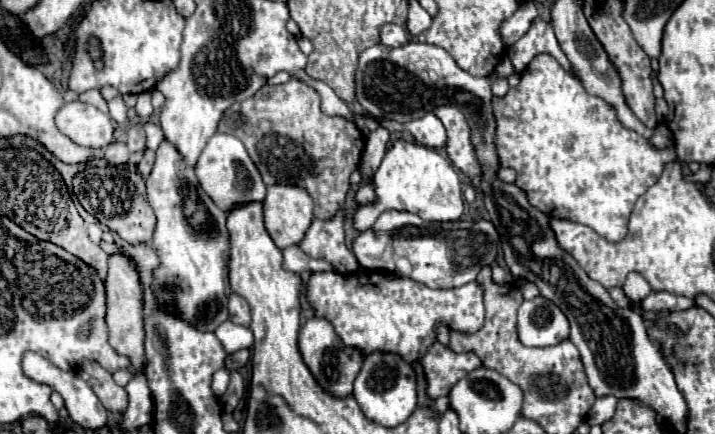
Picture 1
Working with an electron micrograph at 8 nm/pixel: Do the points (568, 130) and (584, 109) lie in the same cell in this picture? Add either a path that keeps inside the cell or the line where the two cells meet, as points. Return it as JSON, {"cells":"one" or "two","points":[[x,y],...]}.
{"cells":"one","points":[[578,120]]}

